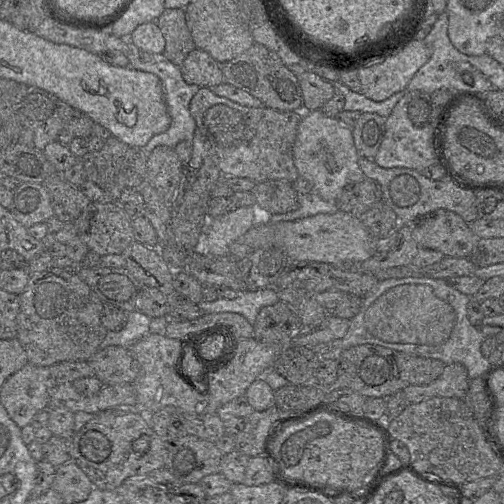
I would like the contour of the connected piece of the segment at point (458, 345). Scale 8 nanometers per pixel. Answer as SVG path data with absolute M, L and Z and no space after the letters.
M407 277L407 278L382 278L374 290L374 292L368 294L362 298L362 306L360 311L350 319L350 325L347 333L341 339L331 342L331 344L325 346L324 348L316 348L315 350L319 354L319 359L321 358L336 358L338 362L338 355L340 352L344 351L353 346L371 344L379 345L385 348L396 350L399 352L404 352L407 354L414 354L422 357L433 358L442 361L445 364L460 363L462 364L469 375L469 379L479 378L479 376L485 371L485 369L491 364L489 360L484 357L481 353L481 344L486 336L479 330L478 327L473 326L468 318L468 303L472 297L469 297L458 290L451 287L446 280L428 278L428 277Z

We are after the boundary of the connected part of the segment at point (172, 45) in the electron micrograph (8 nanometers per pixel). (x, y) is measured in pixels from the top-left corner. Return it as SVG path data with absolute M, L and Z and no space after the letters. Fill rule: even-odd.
M165 9L155 22L165 39L161 56L180 67L187 54L196 48L186 24L184 9Z

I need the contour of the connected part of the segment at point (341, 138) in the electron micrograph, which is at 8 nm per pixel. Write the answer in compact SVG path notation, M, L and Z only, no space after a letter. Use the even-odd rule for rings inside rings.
M320 109L303 111L293 146L293 160L299 176L311 183L313 192L329 202L335 203L346 185L365 178L358 165L352 129L341 124L336 117L325 115Z

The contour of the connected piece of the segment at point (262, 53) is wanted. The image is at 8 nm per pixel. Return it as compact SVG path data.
M253 43L250 48L235 58L220 64L223 82L229 83L258 98L263 106L279 111L302 111L302 92L294 74L272 50L260 43Z

